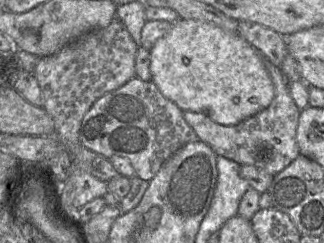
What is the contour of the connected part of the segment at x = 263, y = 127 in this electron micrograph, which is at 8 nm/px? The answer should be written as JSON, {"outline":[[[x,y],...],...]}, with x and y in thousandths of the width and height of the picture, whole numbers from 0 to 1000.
{"outline":[[[818,235],[812,259],[849,366],[849,395],[824,444],[707,519],[667,506],[636,465],[568,457],[565,481],[614,576],[645,597],[667,638],[719,658],[738,679],[781,679],[849,724],[926,638],[914,539],[929,453],[895,391],[892,337],[867,284]]]}

